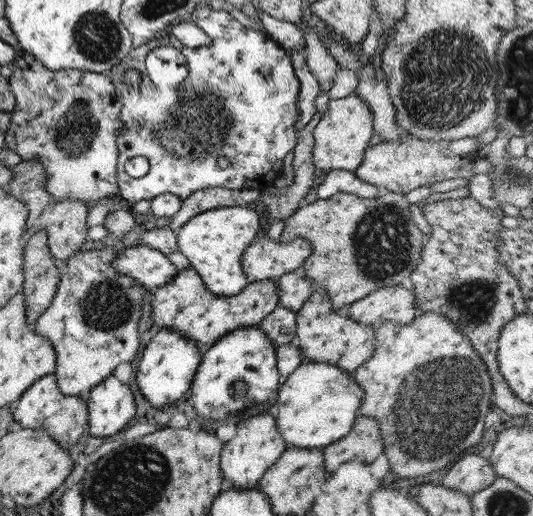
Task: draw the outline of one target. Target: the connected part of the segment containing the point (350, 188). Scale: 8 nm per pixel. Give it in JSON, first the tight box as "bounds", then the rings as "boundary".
{"bounds":[315,169,380,199],"boundary":[[[343,169],[326,173],[324,183],[315,191],[318,199],[327,199],[334,193],[352,193],[362,199],[378,199],[380,192],[375,186],[360,181],[353,172]]]}

